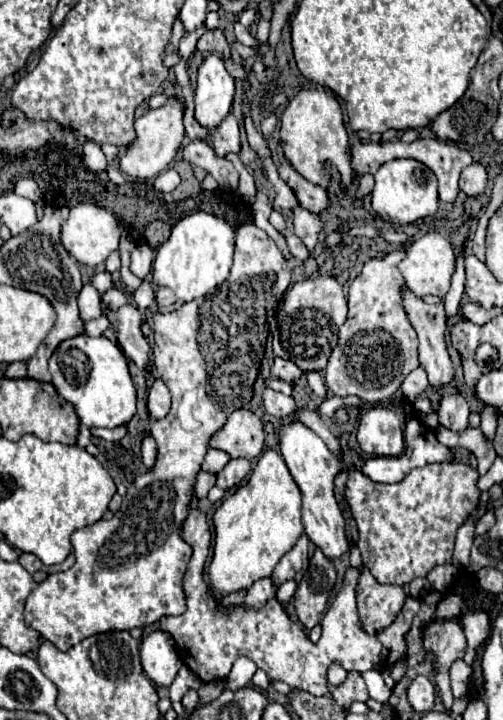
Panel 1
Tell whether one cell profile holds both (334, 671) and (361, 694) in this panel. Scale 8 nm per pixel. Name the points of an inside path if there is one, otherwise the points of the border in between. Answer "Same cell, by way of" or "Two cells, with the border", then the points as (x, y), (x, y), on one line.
Two cells, with the border (331, 688), (341, 686), (341, 684), (343, 684), (343, 682), (345, 682), (345, 680), (347, 679), (348, 671)

